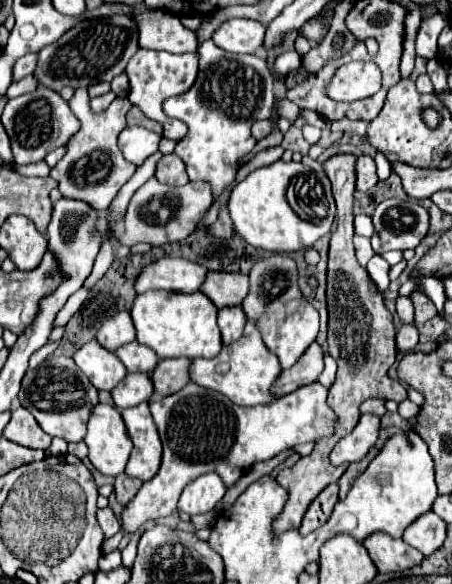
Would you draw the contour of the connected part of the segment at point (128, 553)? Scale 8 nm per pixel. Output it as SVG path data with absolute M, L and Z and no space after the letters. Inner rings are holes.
M143 528L139 534L133 534L133 536L131 536L129 546L123 550L123 564L125 564L125 566L129 566L129 568L131 568L133 560L135 560L135 554L137 554L137 540L139 540L139 536L141 536L143 532L145 532L145 528Z

